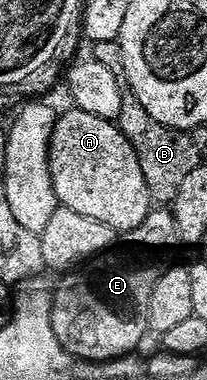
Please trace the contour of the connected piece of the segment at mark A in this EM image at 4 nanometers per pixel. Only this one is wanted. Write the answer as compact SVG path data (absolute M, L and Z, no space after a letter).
M68 108L55 120L49 144L49 168L51 169L51 187L55 193L55 201L65 208L73 208L73 212L81 212L81 216L93 216L93 220L101 220L101 224L109 224L116 232L126 232L137 228L141 220L153 209L149 192L145 188L145 176L141 176L141 164L137 164L137 152L133 152L133 144L125 140L118 125L112 119L93 116L93 112L85 112Z

